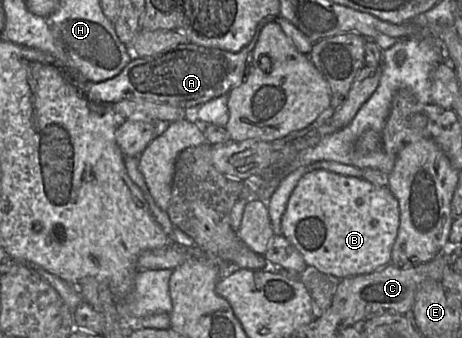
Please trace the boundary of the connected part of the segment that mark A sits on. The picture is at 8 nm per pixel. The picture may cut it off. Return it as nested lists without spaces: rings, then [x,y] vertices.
[[[281,16],[262,19],[251,42],[239,52],[196,45],[179,30],[142,28],[130,45],[134,57],[125,68],[117,76],[105,81],[85,80],[82,91],[87,99],[95,101],[94,103],[144,99],[182,107],[185,110],[195,110],[213,98],[228,94],[244,80],[252,52],[264,26],[269,22],[279,24],[299,52],[307,55],[311,52],[314,43],[295,25]]]

